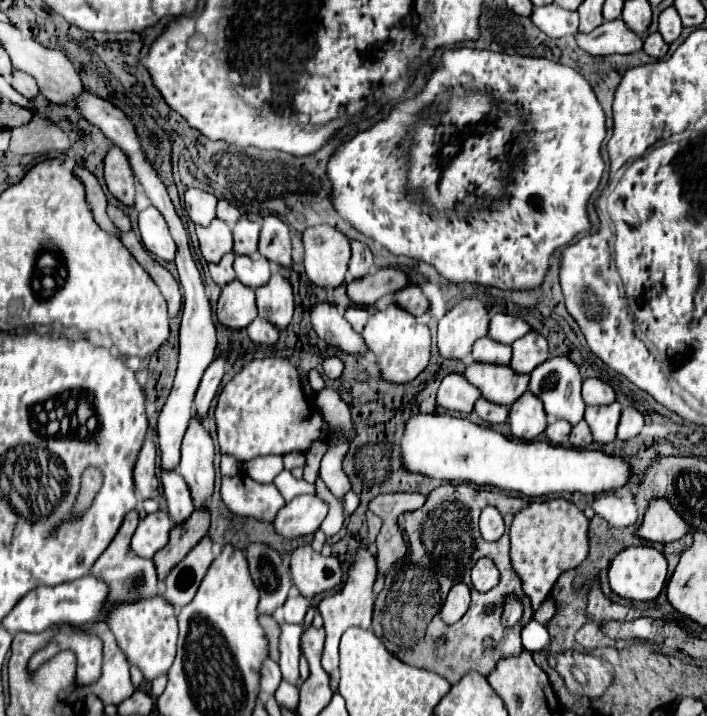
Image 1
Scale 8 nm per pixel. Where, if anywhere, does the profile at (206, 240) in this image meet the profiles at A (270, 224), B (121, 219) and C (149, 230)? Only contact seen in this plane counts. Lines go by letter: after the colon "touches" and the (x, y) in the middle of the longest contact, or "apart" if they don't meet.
A: apart
B: apart
C: apart

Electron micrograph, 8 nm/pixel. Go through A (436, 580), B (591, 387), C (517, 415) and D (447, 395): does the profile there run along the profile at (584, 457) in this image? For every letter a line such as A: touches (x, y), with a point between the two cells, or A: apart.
A: touches (477, 485)
B: apart
C: touches (521, 440)
D: touches (454, 413)

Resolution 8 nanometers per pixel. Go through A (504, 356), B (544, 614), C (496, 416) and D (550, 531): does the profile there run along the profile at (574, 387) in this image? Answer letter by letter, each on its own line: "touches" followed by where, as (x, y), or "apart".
A: apart
B: apart
C: apart
D: apart

